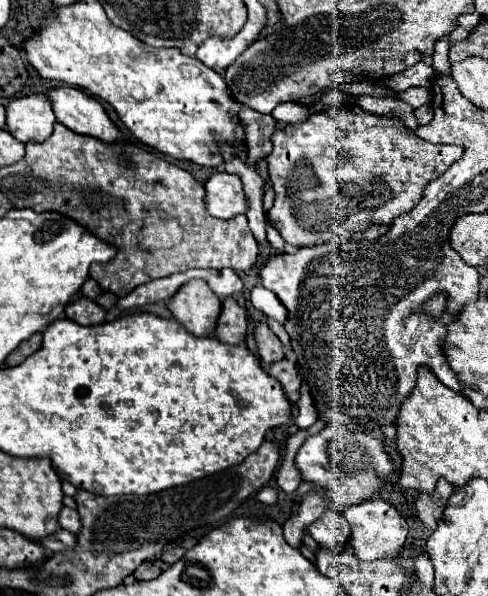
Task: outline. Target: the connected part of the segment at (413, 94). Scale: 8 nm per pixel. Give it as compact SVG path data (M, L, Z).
M413 87L413 89L407 89L407 91L399 93L399 97L401 97L401 101L409 103L413 109L431 103L431 91L429 91L427 87Z

